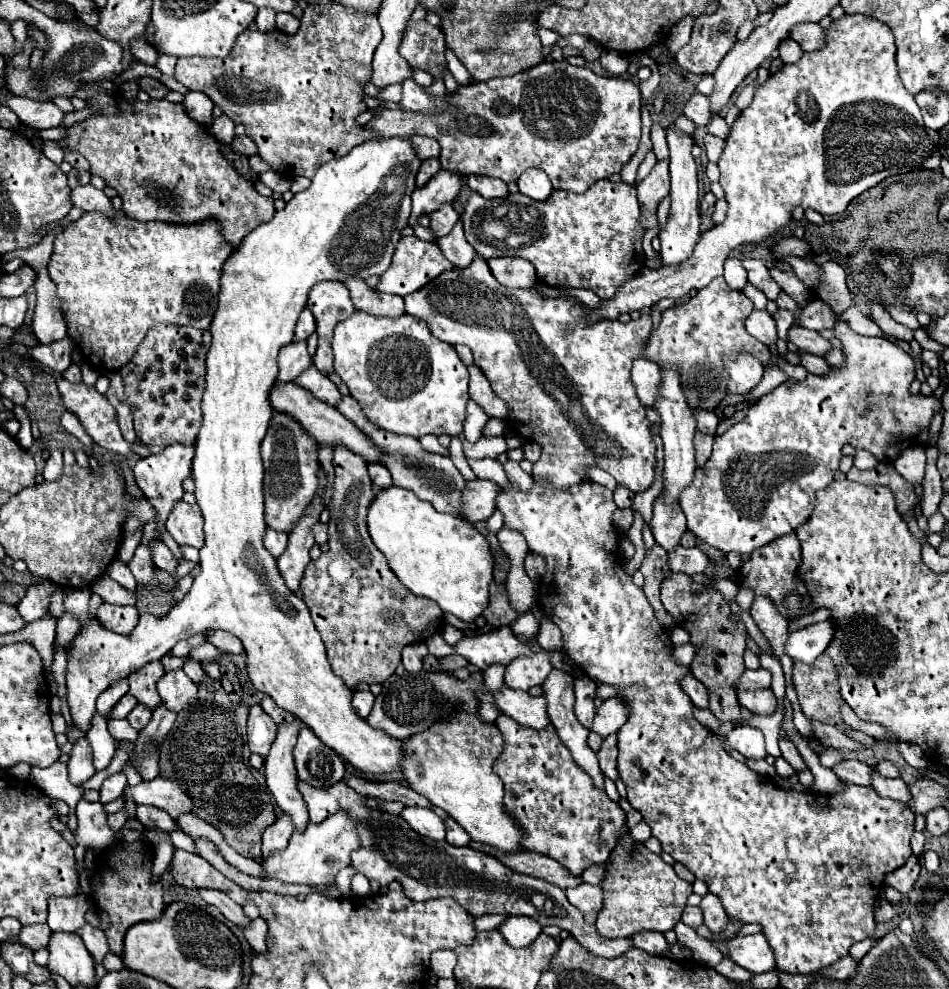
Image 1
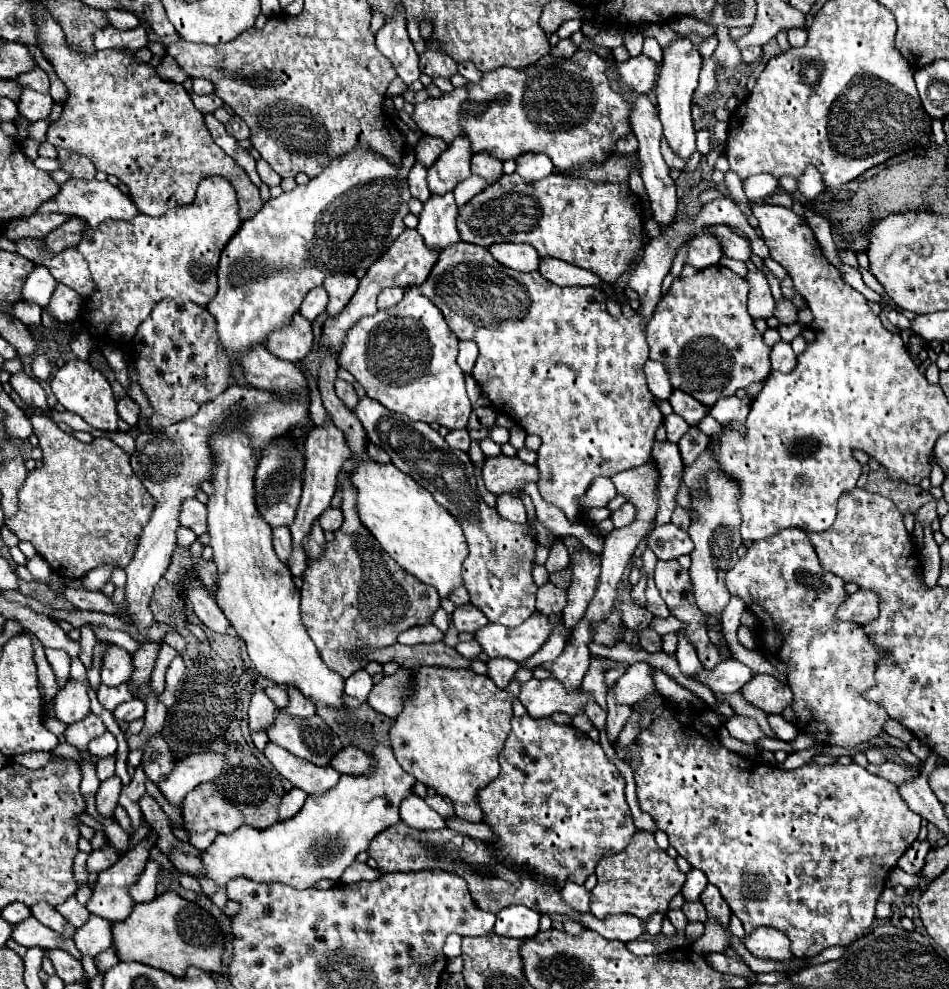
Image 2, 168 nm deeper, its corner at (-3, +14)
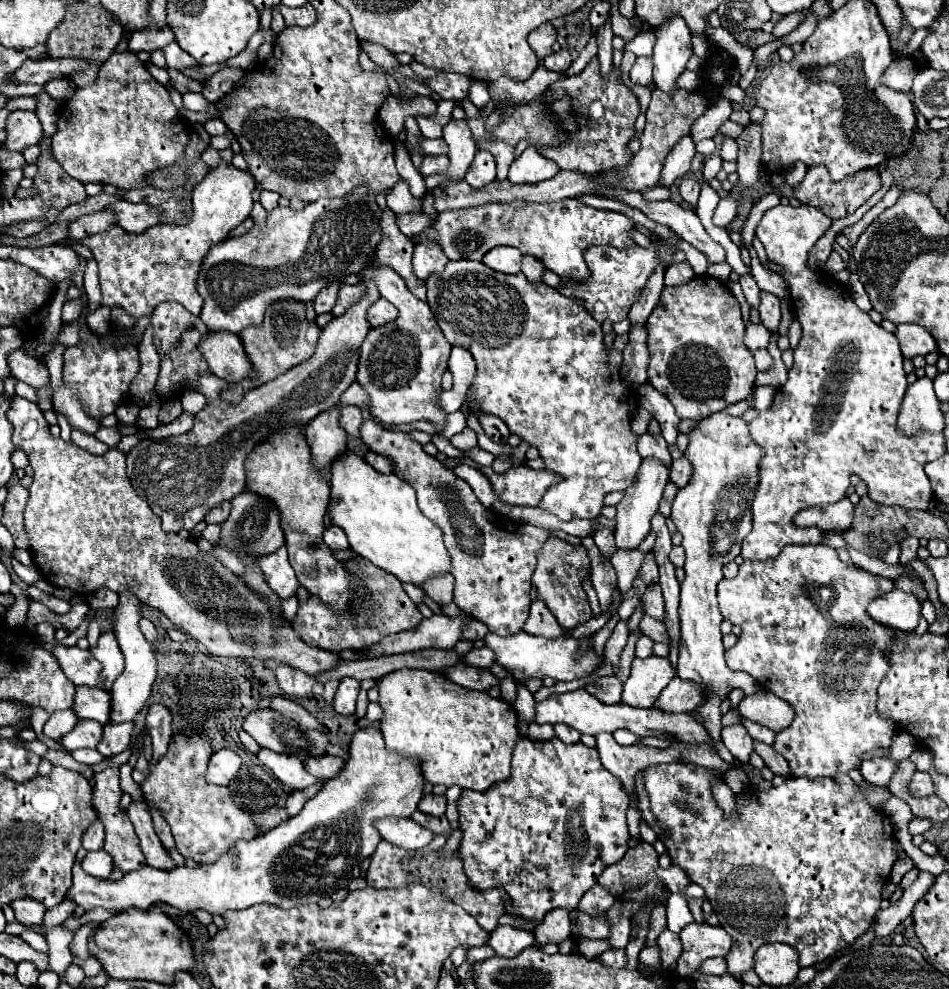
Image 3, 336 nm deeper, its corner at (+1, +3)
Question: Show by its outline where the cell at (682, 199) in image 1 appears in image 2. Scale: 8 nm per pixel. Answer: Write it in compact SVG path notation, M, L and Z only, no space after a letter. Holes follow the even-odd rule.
M676 36L666 48L662 48L662 52L664 52L664 58L662 58L658 80L656 80L656 100L658 100L660 120L664 126L664 138L682 160L688 160L690 154L696 150L696 132L694 132L690 108L692 108L692 92L698 86L702 58L690 40L680 36Z

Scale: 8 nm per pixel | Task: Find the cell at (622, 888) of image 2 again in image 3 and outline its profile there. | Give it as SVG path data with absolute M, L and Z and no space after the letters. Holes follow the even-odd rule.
M640 841L636 847L628 849L628 853L616 865L606 867L602 871L602 877L598 877L598 885L602 885L604 889L608 889L614 895L614 899L634 901L634 903L640 905L638 911L632 917L636 921L636 937L632 937L630 943L628 943L628 947L626 947L626 953L628 953L628 965L626 965L626 969L636 969L638 967L638 953L646 945L646 935L648 935L648 929L650 929L650 913L660 903L656 899L656 895L662 895L662 893L668 891L666 885L656 877L656 869L658 869L658 855L656 855L654 847L650 843Z

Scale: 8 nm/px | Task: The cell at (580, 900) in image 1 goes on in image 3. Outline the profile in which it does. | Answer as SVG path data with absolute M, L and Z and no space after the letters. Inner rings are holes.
M554 909L550 913L546 913L544 921L540 927L534 929L534 937L536 937L536 945L542 943L560 943L570 935L572 927L572 919L570 919L570 911L568 909Z

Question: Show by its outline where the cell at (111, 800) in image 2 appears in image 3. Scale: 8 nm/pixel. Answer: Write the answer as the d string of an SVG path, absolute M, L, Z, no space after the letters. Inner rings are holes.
M100 817L86 829L86 833L84 833L84 837L82 837L82 845L84 845L84 849L88 849L88 851L98 851L98 849L102 849L102 845L104 845L104 825L102 825Z

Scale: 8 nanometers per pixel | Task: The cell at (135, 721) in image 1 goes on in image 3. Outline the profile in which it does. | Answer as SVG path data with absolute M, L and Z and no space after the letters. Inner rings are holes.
M132 721L104 725L104 735L102 735L102 741L98 743L96 749L98 749L104 757L112 757L112 755L116 755L116 753L122 753L124 749L130 747L132 729L134 729L134 723L132 723Z

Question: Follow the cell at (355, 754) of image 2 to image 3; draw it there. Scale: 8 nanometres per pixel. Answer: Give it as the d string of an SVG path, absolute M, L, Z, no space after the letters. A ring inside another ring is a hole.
M324 755L320 759L310 759L306 761L306 771L312 773L314 777L328 781L332 777L336 777L342 769L344 769L346 761L342 757L334 757L334 755Z

